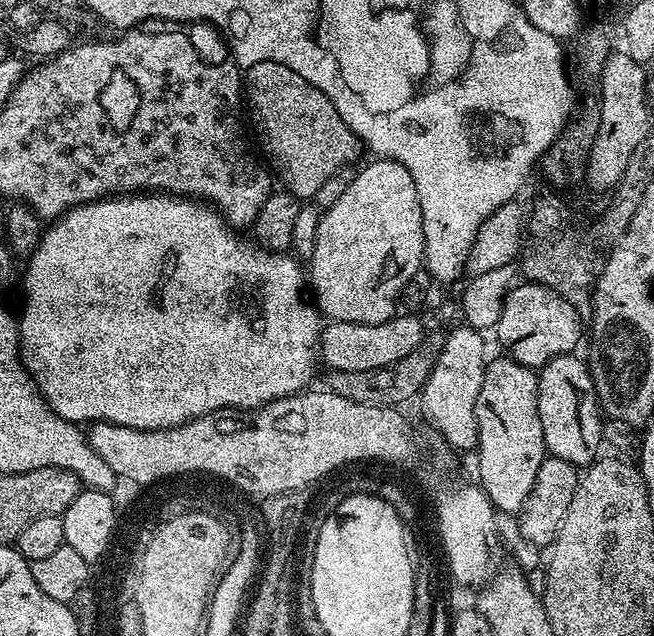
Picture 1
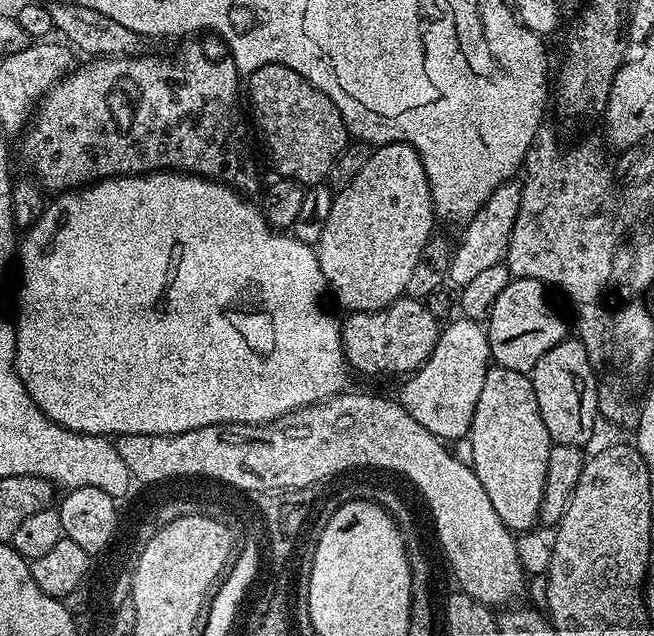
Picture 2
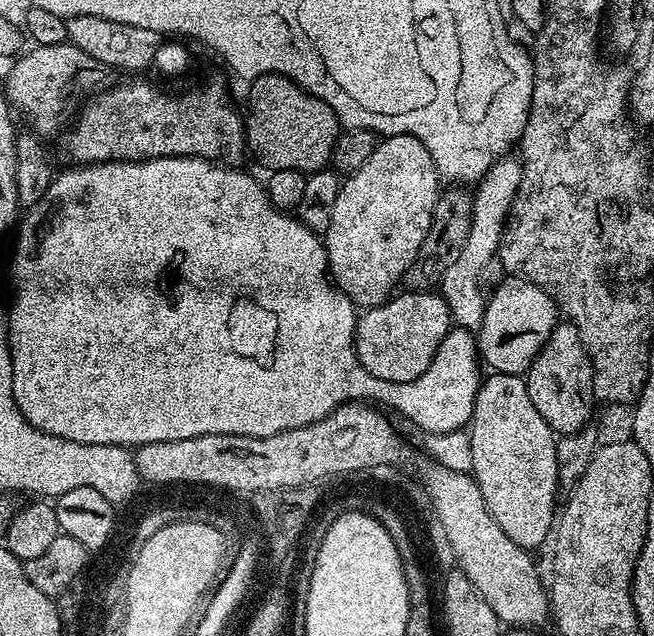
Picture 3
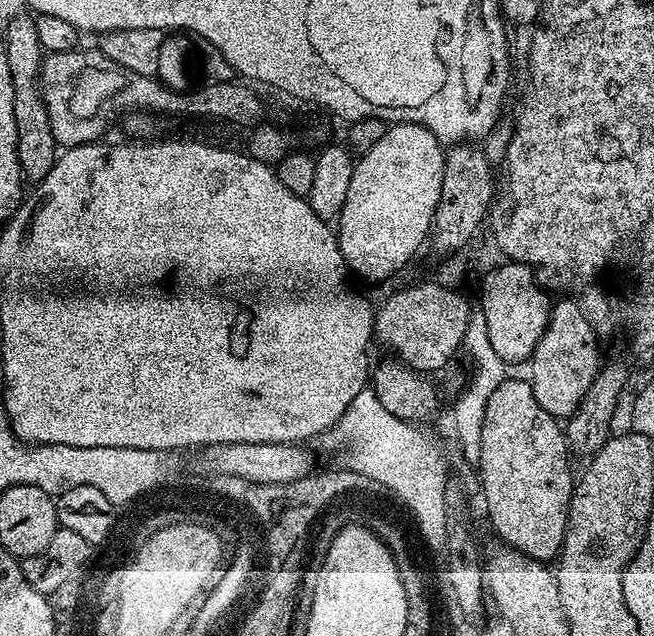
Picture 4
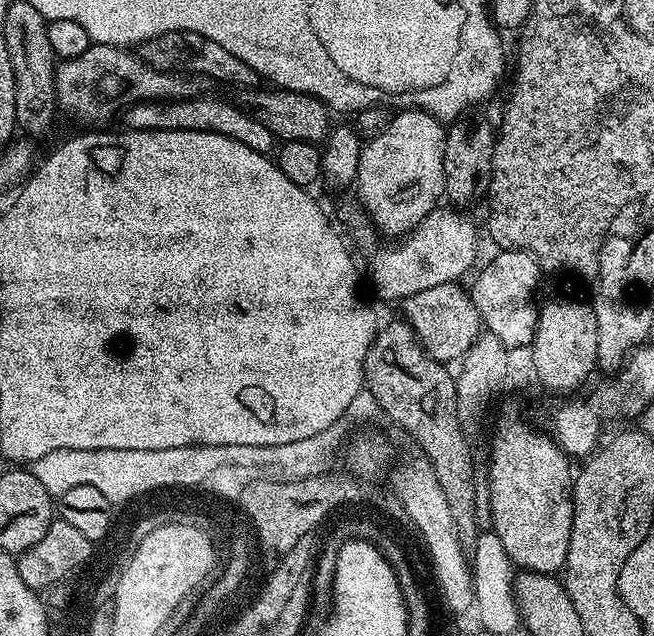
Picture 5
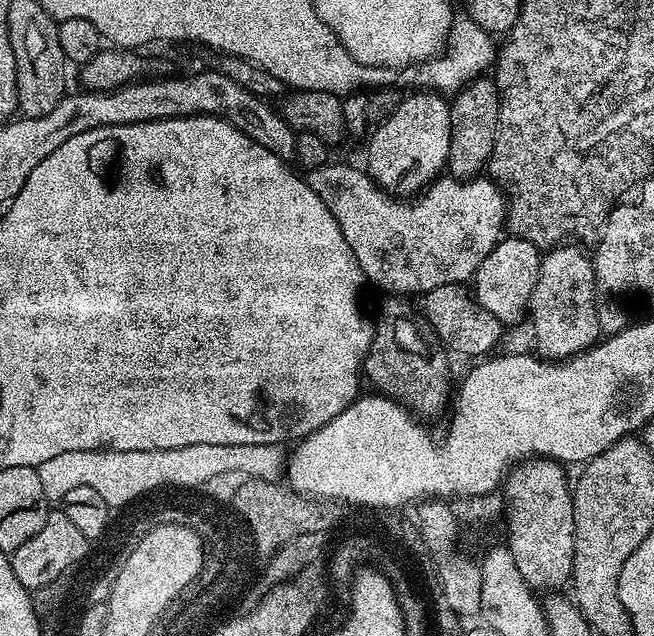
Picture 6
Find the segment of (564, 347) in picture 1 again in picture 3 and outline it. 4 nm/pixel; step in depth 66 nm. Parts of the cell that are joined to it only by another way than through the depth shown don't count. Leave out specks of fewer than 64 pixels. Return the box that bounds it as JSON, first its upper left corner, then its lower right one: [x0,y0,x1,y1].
[478,278,558,376]

